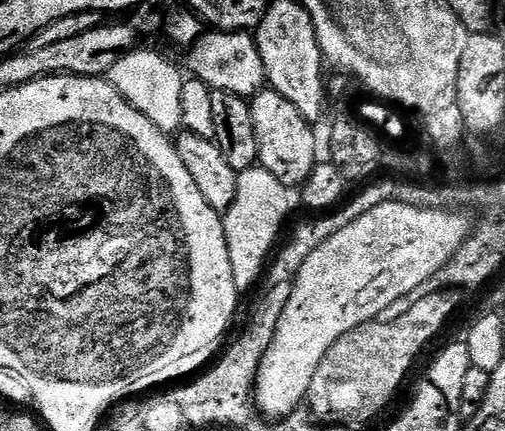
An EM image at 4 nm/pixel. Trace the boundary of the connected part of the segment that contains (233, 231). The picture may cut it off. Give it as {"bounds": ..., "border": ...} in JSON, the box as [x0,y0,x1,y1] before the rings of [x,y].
{"bounds":[223,166,292,292],"border":[[[253,166],[239,173],[236,200],[224,212],[223,222],[233,279],[240,292],[246,292],[258,278],[261,279],[268,254],[292,208],[290,194],[292,192],[288,186],[261,166]]]}

